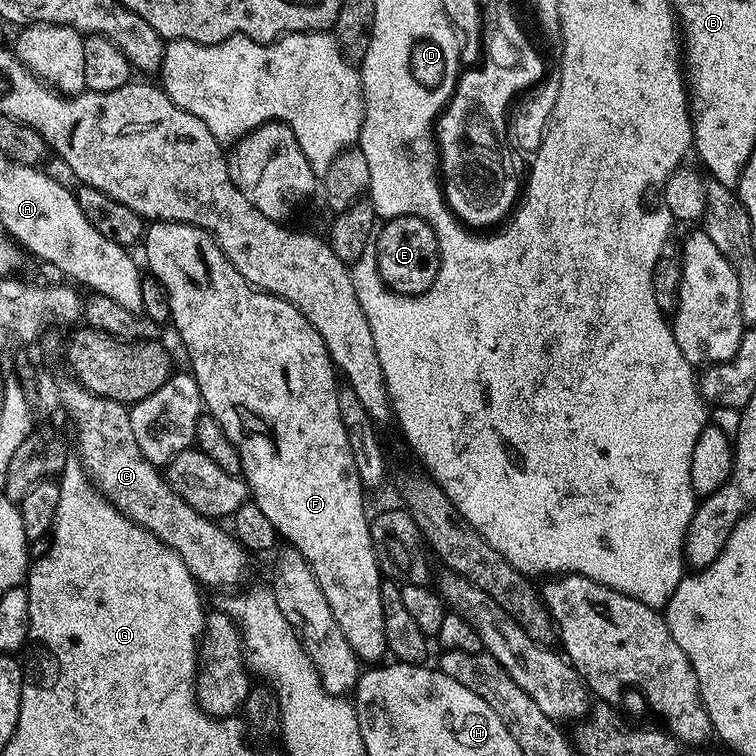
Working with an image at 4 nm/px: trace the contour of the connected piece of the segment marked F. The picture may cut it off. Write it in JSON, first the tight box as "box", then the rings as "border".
{"box":[142,220,388,662],"border":[[[171,220],[152,222],[147,225],[142,237],[142,249],[144,256],[148,259],[148,268],[156,275],[158,283],[164,287],[168,295],[168,308],[172,311],[172,320],[176,323],[176,332],[184,343],[184,352],[192,363],[190,375],[198,382],[200,399],[203,407],[216,419],[218,427],[224,431],[224,436],[236,447],[240,455],[240,468],[242,479],[248,486],[251,499],[270,518],[270,526],[274,526],[277,537],[287,542],[291,547],[297,548],[311,564],[312,572],[316,576],[318,586],[322,594],[326,594],[326,602],[330,602],[330,610],[342,626],[342,634],[346,634],[346,642],[350,642],[350,650],[354,650],[357,660],[361,662],[380,662],[385,659],[388,647],[386,646],[386,634],[384,633],[384,619],[382,618],[382,594],[380,593],[380,581],[382,573],[372,545],[372,530],[370,527],[370,512],[364,509],[364,495],[366,489],[364,483],[358,478],[358,466],[354,466],[354,454],[350,450],[350,438],[346,438],[346,426],[342,422],[342,414],[338,410],[338,398],[336,397],[338,383],[338,371],[332,363],[326,342],[314,330],[314,326],[298,311],[290,302],[282,298],[272,296],[269,292],[262,292],[259,288],[252,287],[242,274],[226,258],[224,251],[220,249],[210,233],[196,228],[192,224],[174,224]]]}

